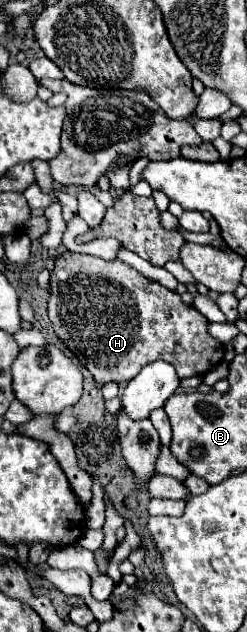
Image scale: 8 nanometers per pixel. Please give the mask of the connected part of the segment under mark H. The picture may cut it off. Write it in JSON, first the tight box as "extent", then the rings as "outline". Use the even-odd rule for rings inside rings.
{"extent":[47,253,225,383],"outline":[[[63,253],[55,259],[55,269],[51,273],[51,295],[47,305],[53,331],[89,369],[97,383],[129,381],[155,359],[171,363],[177,369],[179,377],[185,379],[191,375],[207,373],[225,355],[223,343],[215,341],[207,333],[207,319],[193,305],[185,305],[179,293],[143,277],[137,269],[123,263],[121,259],[105,261],[101,257],[85,253]]]}

